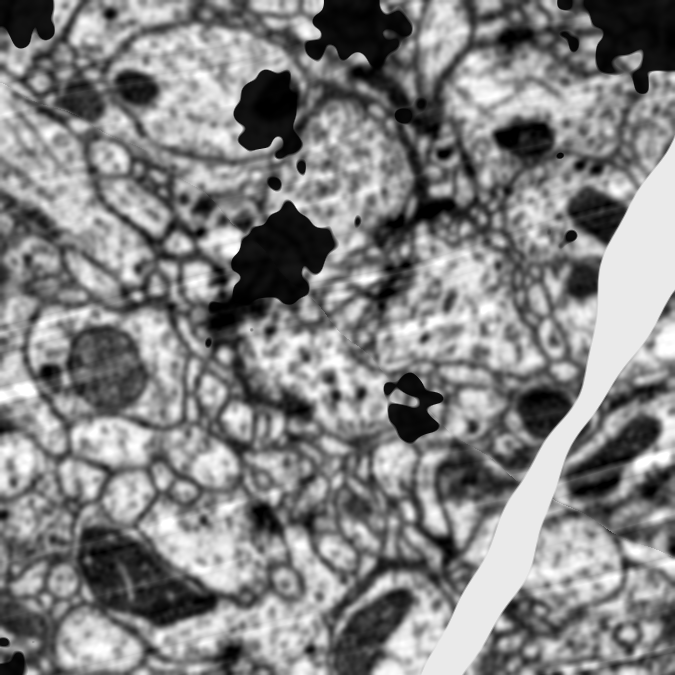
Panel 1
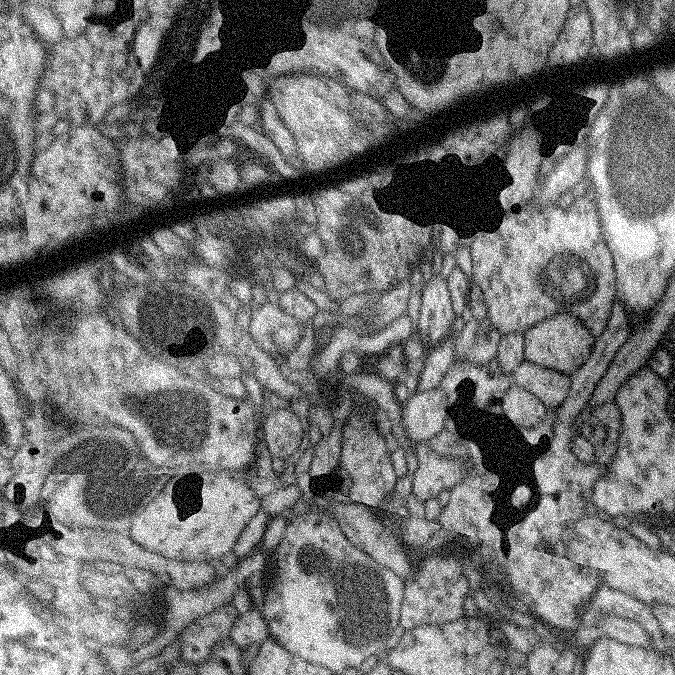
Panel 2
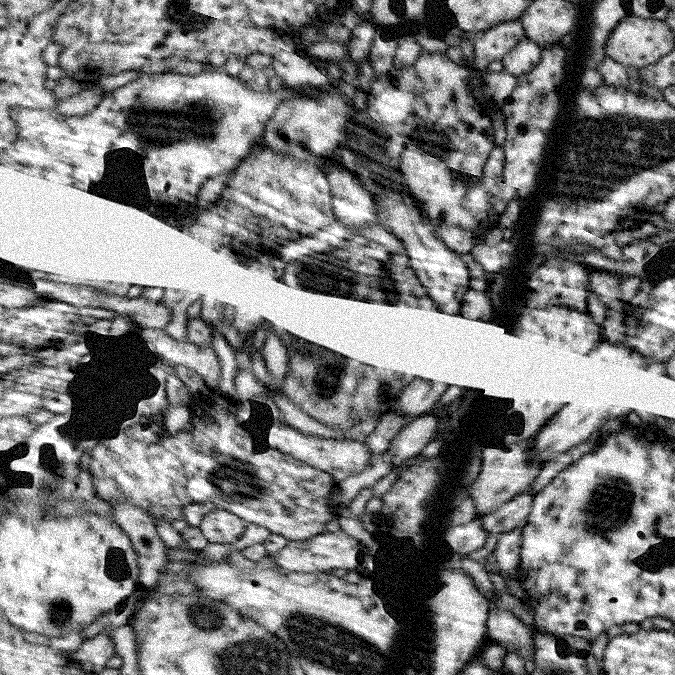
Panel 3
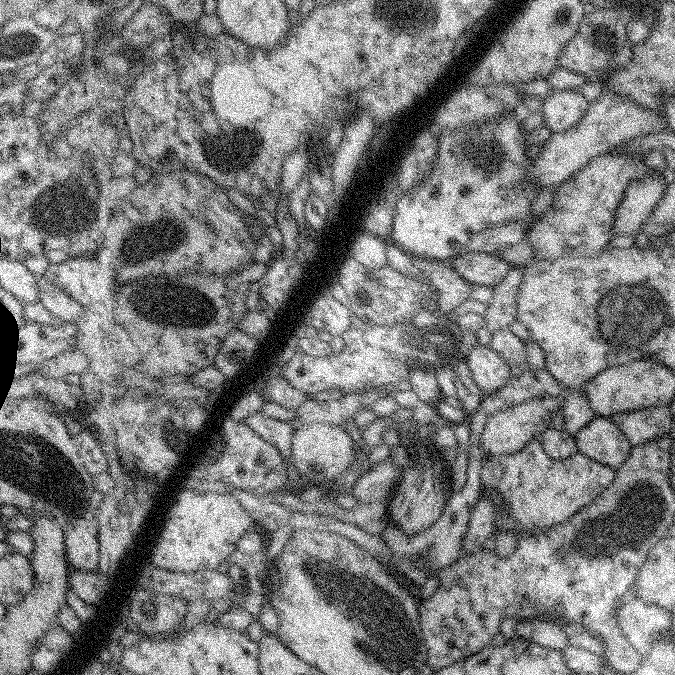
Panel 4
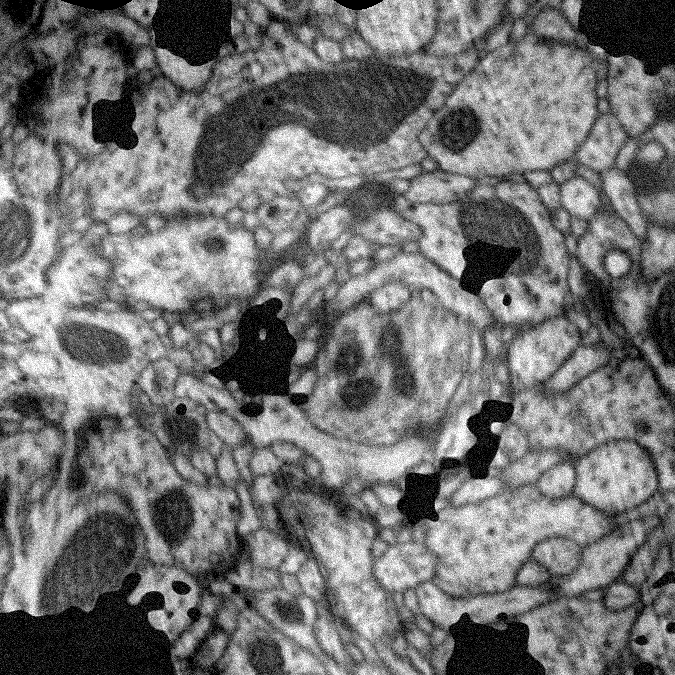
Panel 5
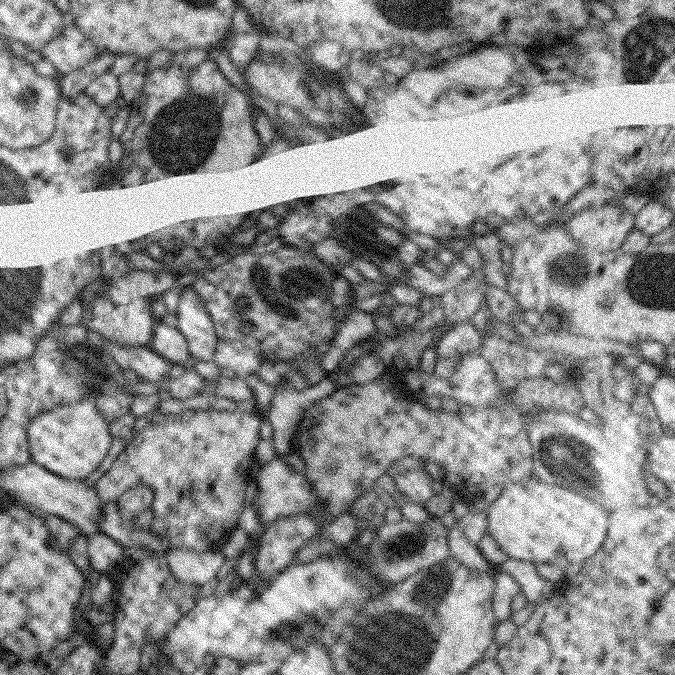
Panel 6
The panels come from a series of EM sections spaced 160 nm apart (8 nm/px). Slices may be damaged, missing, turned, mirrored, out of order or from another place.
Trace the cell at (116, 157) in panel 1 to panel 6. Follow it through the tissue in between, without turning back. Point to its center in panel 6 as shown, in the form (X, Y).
(101, 91)

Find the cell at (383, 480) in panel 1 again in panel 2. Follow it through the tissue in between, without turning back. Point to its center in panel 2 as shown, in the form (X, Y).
(285, 433)

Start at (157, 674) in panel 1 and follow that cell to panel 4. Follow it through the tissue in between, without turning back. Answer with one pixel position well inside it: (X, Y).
(640, 621)

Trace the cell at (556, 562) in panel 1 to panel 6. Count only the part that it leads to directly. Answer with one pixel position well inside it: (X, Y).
(532, 522)

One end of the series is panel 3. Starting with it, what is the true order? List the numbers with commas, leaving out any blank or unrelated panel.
3, 6, 5, 2, 4, 1

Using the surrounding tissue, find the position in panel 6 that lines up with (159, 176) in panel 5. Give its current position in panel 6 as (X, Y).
(506, 23)

